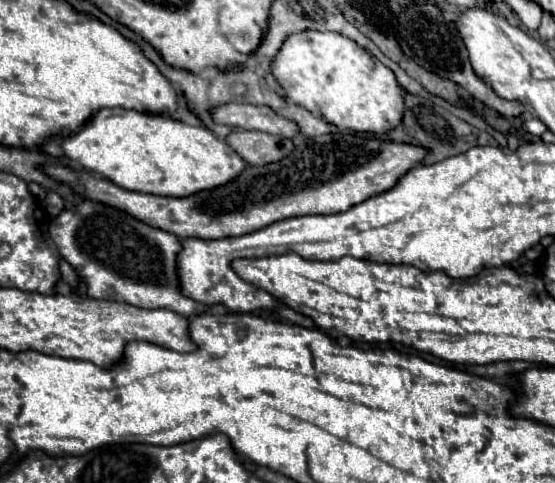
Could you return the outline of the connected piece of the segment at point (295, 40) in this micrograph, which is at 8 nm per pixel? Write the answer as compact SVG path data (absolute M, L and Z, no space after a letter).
M305 30L289 36L271 68L289 100L333 126L385 134L403 120L403 88L393 70L337 32Z

